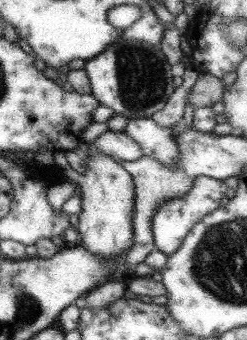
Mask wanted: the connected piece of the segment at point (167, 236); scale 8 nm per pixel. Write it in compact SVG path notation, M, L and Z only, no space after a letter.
M198 176L192 180L192 188L184 192L184 196L174 196L156 206L156 212L150 218L153 244L162 254L172 255L202 217L216 210L220 206L220 198L226 192L226 184L221 180L214 180L206 176Z

